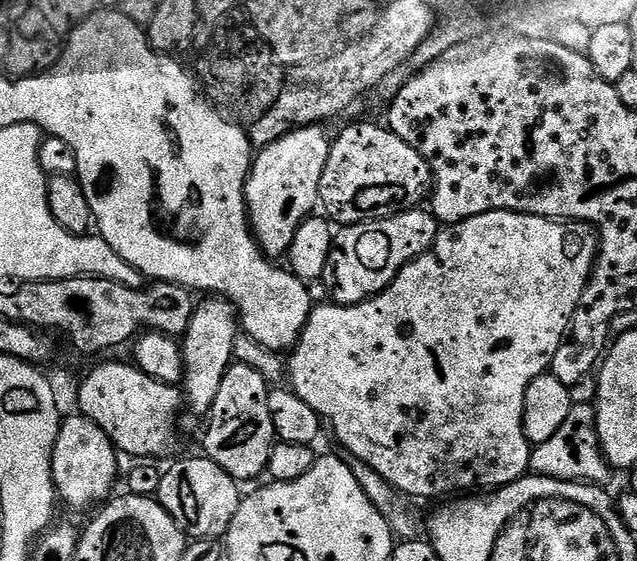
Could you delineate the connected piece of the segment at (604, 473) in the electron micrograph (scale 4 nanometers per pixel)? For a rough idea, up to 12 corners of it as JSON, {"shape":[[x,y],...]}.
{"shape":[[592,404],[532,450],[540,477],[610,486]]}

